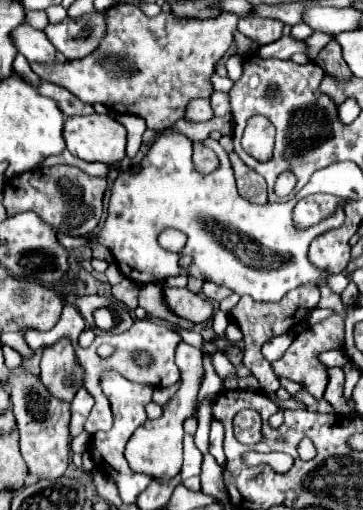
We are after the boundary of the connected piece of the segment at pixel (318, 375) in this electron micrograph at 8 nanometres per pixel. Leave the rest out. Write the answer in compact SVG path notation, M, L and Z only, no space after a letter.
M332 315L312 327L308 327L304 333L300 333L292 345L288 347L288 351L284 353L282 359L272 363L272 369L278 377L286 377L290 381L300 383L310 395L314 395L316 399L320 399L324 395L324 387L328 383L328 375L326 375L326 365L322 365L318 361L318 353L326 351L326 349L340 349L340 345L344 343L344 317L342 315Z

